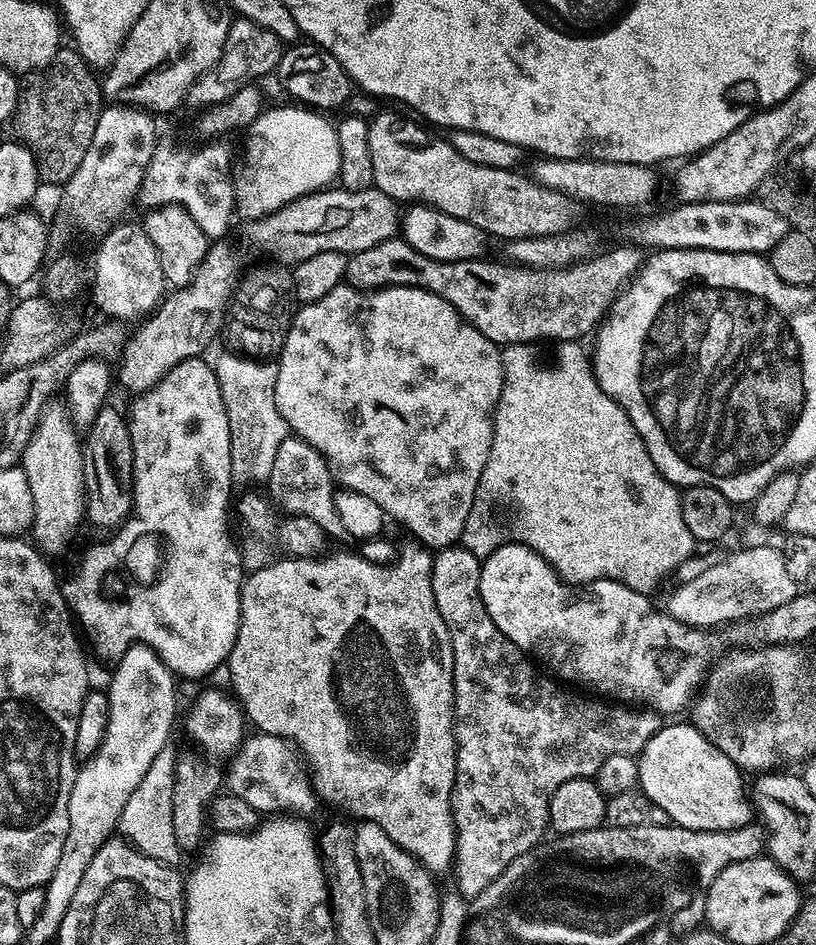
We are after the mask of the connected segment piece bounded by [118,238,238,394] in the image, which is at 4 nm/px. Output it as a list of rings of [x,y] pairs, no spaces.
[[[220,238],[215,242],[209,243],[206,258],[198,266],[192,281],[185,288],[176,288],[173,296],[165,295],[160,300],[158,307],[143,321],[144,325],[133,334],[122,348],[122,355],[118,363],[121,364],[120,372],[118,368],[118,380],[126,387],[141,393],[145,388],[151,388],[161,377],[178,366],[184,360],[190,360],[201,355],[200,352],[216,335],[221,335],[222,329],[226,324],[225,313],[228,311],[229,303],[233,292],[238,287],[238,275],[236,276],[236,252],[232,249],[231,239]]]

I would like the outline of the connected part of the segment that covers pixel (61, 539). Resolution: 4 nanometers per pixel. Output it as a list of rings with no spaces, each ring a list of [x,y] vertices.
[[[48,406],[40,413],[18,464],[24,469],[26,482],[30,482],[30,498],[34,498],[31,539],[45,557],[53,558],[75,538],[80,523],[86,520],[84,450],[63,407]]]

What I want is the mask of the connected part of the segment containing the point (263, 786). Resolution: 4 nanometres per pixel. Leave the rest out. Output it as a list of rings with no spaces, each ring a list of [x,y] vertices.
[[[261,731],[245,735],[243,742],[231,753],[228,762],[227,791],[250,802],[250,806],[254,806],[254,810],[261,814],[278,814],[283,810],[308,814],[304,812],[312,812],[318,805],[309,773],[302,767],[301,759],[287,740]]]

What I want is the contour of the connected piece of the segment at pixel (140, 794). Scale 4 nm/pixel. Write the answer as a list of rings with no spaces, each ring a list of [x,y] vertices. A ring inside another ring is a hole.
[[[166,746],[158,750],[157,757],[150,762],[146,774],[130,794],[130,802],[126,802],[126,810],[122,810],[119,833],[133,844],[142,854],[154,858],[163,864],[179,865],[182,850],[178,846],[178,838],[174,838],[174,810],[172,809],[172,795],[176,781],[177,753],[171,752]]]

